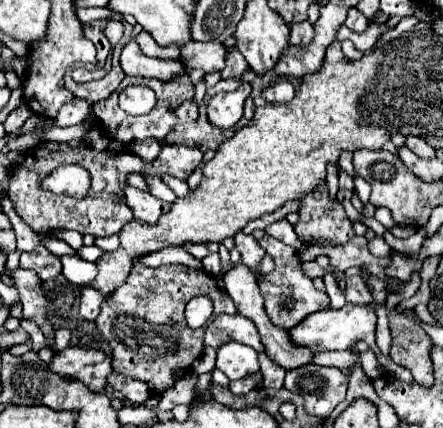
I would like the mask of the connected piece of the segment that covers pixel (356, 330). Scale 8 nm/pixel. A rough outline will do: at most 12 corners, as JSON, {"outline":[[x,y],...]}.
{"outline":[[346,304],[320,310],[288,330],[314,354],[348,350],[364,340],[385,373],[413,382],[408,369],[376,346],[376,314]]}

